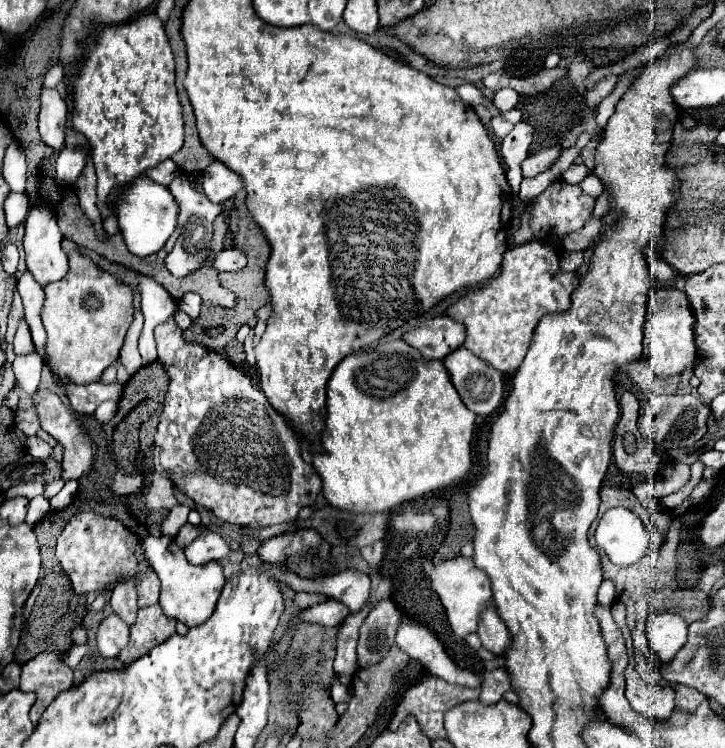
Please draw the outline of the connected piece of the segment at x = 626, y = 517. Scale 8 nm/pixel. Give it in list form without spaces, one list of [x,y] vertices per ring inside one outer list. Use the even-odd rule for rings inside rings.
[[[624,507],[608,509],[596,527],[597,545],[618,565],[638,562],[646,553],[649,542],[650,536],[642,521]]]

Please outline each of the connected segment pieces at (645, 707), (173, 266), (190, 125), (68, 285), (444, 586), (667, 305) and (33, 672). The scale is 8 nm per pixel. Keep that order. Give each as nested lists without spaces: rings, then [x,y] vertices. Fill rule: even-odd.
[[[628,663],[628,667],[626,667],[626,697],[628,697],[628,703],[630,703],[630,707],[634,711],[638,711],[640,715],[644,715],[648,719],[654,719],[654,721],[664,721],[674,711],[674,689],[672,687],[662,687],[662,685],[650,685],[650,683],[646,683],[634,671],[632,663]]]
[[[176,177],[168,189],[172,191],[172,195],[176,197],[178,205],[180,205],[180,219],[178,219],[178,227],[180,227],[180,237],[174,245],[174,249],[166,255],[164,263],[166,269],[174,275],[174,277],[188,277],[192,273],[196,273],[200,267],[206,265],[206,261],[210,259],[210,251],[212,251],[212,221],[220,215],[222,207],[208,201],[208,197],[204,197],[204,193],[198,193],[190,187],[188,179]]]
[[[176,85],[176,89],[178,89],[178,99],[180,99],[180,105],[182,105],[182,113],[184,113],[184,145],[170,159],[184,173],[204,171],[214,159],[206,153],[206,147],[202,145],[202,141],[198,137],[196,119],[194,119],[194,113],[192,113],[192,105],[186,97],[186,89],[182,85]]]
[[[64,239],[62,247],[66,249],[66,255],[68,255],[68,261],[70,261],[70,269],[68,269],[64,279],[44,287],[46,299],[44,299],[40,317],[42,317],[42,323],[44,323],[46,335],[48,335],[46,353],[48,353],[52,371],[58,377],[68,377],[70,381],[74,381],[78,385],[84,385],[84,383],[98,381],[102,371],[118,359],[118,351],[122,347],[124,335],[126,335],[126,331],[128,331],[128,327],[132,323],[134,293],[132,293],[132,289],[126,283],[116,281],[114,275],[106,273],[108,277],[102,277],[104,271],[90,257],[82,255],[78,251],[78,245],[72,239]]]
[[[426,555],[422,561],[422,571],[430,579],[432,591],[438,593],[438,597],[446,609],[446,617],[448,617],[456,637],[466,637],[466,635],[474,633],[478,629],[478,621],[482,615],[480,611],[492,599],[488,575],[482,569],[478,569],[472,559],[466,559],[462,555],[446,559],[438,565],[432,565],[432,559],[428,559],[428,555]]]
[[[674,287],[650,289],[648,313],[646,313],[646,323],[644,323],[644,353],[650,359],[652,369],[660,377],[680,375],[690,363],[694,363],[696,359],[694,313],[692,313],[686,293]]]
[[[44,651],[40,655],[36,655],[32,661],[28,661],[24,667],[22,667],[22,677],[20,677],[20,689],[22,691],[32,691],[36,693],[36,703],[30,711],[30,719],[32,723],[36,725],[40,715],[46,711],[46,707],[58,697],[58,693],[70,689],[74,685],[74,671],[62,663],[58,663],[56,655],[60,653],[54,653],[54,651]]]

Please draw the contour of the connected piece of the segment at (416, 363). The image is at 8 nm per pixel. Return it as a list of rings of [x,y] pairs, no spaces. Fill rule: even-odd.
[[[402,339],[378,343],[378,349],[344,357],[328,381],[326,411],[326,431],[322,433],[326,455],[310,453],[310,457],[322,477],[324,497],[332,507],[352,513],[394,509],[404,501],[460,481],[472,469],[470,441],[476,415],[462,403],[442,361],[428,361]]]

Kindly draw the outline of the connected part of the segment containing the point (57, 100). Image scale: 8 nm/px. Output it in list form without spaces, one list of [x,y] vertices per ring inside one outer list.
[[[42,89],[40,95],[40,135],[42,141],[54,151],[64,147],[64,129],[66,129],[68,105],[60,97],[58,89]]]

